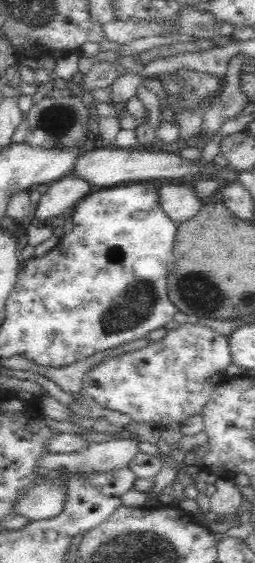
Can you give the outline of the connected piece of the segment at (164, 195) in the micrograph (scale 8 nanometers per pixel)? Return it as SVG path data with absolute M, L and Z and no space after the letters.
M164 185L157 189L157 194L159 209L176 224L194 217L203 203L193 188L184 185Z

